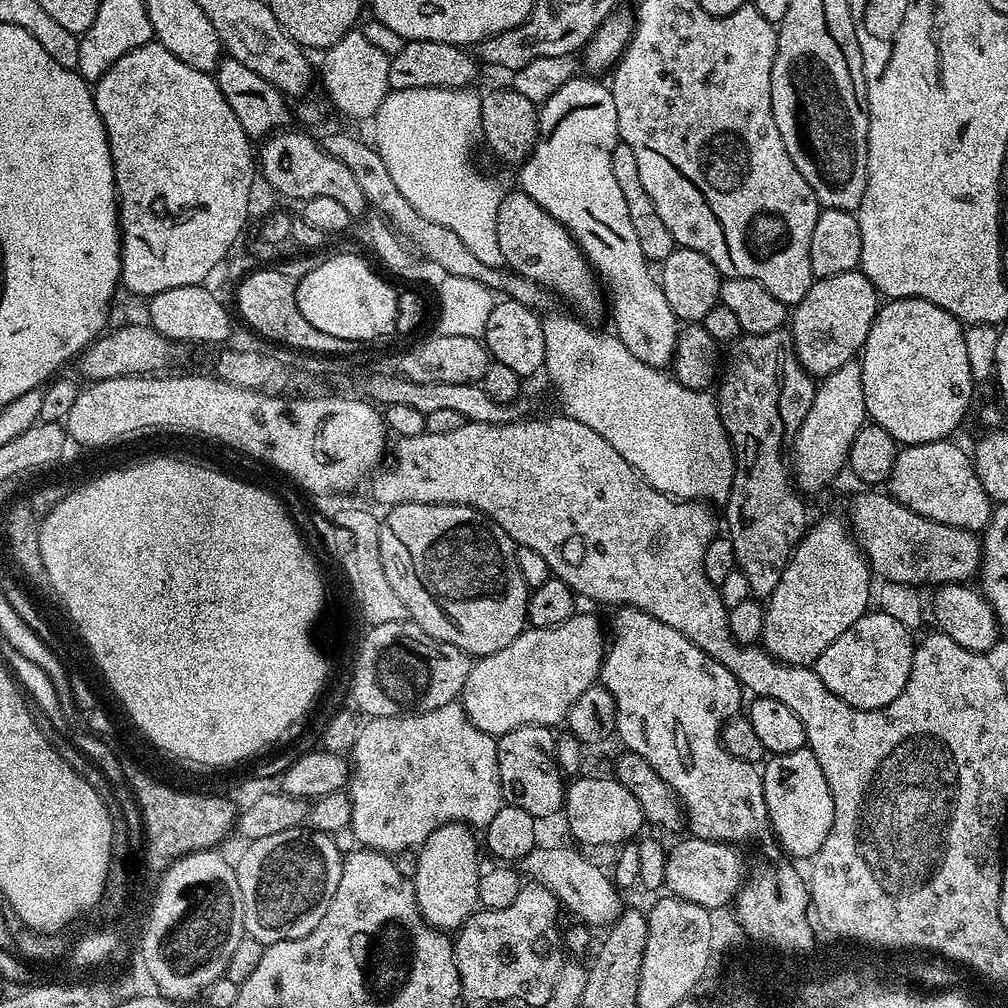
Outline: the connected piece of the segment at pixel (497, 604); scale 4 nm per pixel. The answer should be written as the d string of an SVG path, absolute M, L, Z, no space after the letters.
M394 504L385 512L388 513L383 513L380 522L382 570L386 570L386 578L390 586L394 586L398 598L402 598L402 606L406 606L409 617L415 624L422 626L422 630L426 630L430 638L458 646L458 650L462 650L468 656L479 658L494 654L498 650L506 650L506 646L510 646L510 642L514 642L514 638L518 638L518 634L524 632L528 624L530 590L526 586L526 578L522 578L522 570L518 570L517 545L512 543L512 539L508 537L506 530L502 530L502 526L498 526L478 510L461 504Z

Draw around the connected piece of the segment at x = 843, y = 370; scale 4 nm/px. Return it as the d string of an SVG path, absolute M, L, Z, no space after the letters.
M855 359L847 360L817 383L814 402L810 402L810 410L806 410L806 418L802 418L802 426L790 449L790 468L801 493L820 492L840 471L845 471L848 447L854 442L854 434L866 423L867 414L862 370Z

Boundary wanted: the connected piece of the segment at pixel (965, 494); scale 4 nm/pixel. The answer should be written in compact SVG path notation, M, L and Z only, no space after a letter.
M947 439L901 447L892 473L888 475L886 488L899 504L914 510L914 514L980 534L990 522L994 502L986 490L982 490L973 457L952 443Z

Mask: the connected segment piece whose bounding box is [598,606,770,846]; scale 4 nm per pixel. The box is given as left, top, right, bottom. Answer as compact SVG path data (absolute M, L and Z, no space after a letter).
M627 606L617 607L613 612L616 613L612 616L612 628L610 624L610 643L607 645L604 654L598 680L606 690L610 690L610 694L616 703L615 735L620 736L621 742L624 743L623 747L627 751L642 754L642 758L646 758L646 762L650 762L650 766L654 766L658 778L662 778L662 782L666 782L666 786L670 786L670 790L676 795L680 807L684 810L686 828L691 835L703 840L722 840L725 844L737 846L743 845L743 840L762 839L764 832L766 836L769 831L770 825L768 811L766 810L766 798L764 797L764 777L761 769L742 758L734 758L734 754L727 752L724 743L719 738L724 723L741 711L740 695L742 695L742 689L740 683L734 678L734 674L730 674L730 670L726 670L726 666L722 666L714 658L710 658L710 654L706 654L698 646L694 646L694 642L690 642L690 638L686 638L682 634L678 634L678 630L666 626L666 622L658 622L658 618L654 618L637 608Z

